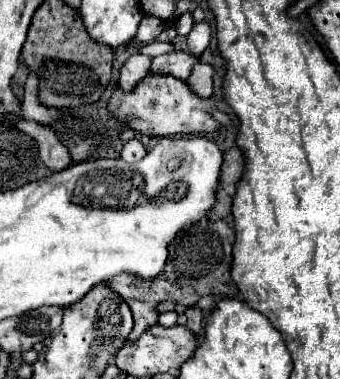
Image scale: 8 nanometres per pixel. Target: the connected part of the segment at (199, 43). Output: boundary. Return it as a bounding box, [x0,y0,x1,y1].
[187,21,211,57]

